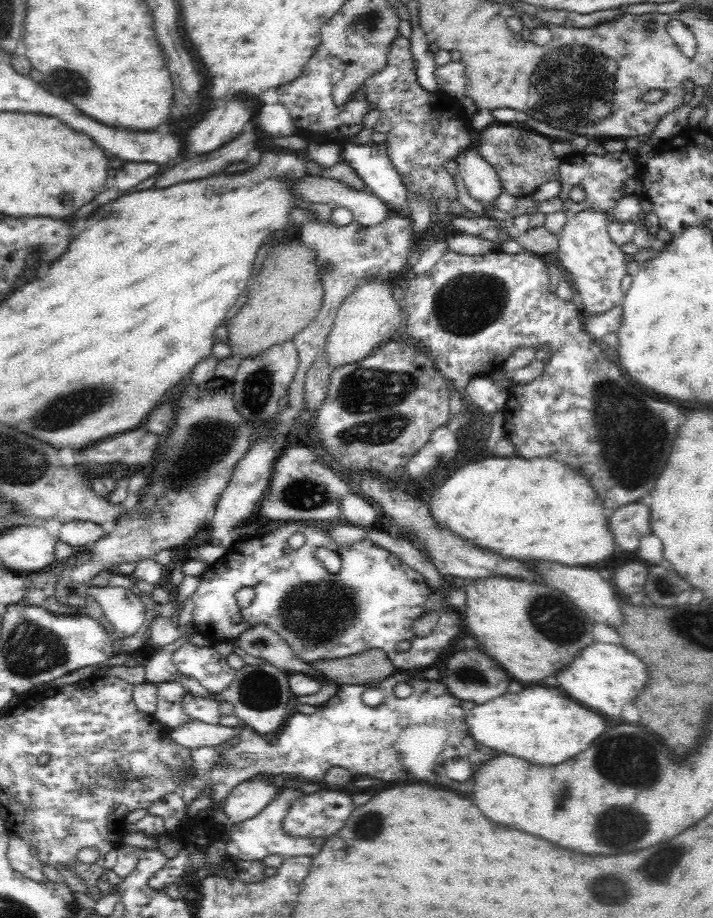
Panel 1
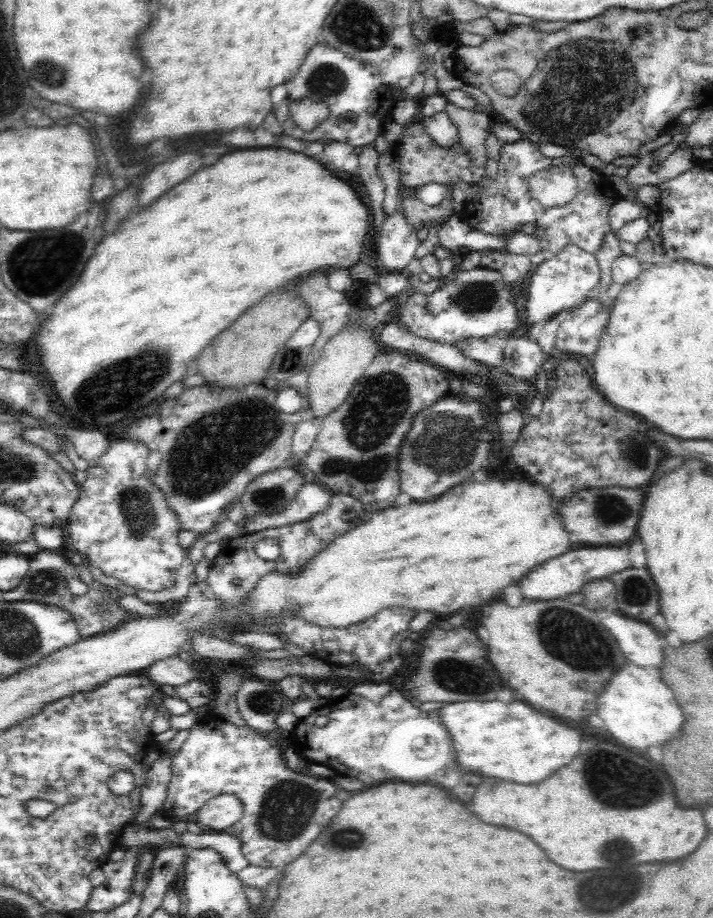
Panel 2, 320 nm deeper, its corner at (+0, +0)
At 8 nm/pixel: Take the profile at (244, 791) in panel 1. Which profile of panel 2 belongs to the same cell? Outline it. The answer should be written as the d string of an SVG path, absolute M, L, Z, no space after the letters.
M219 794L208 799L206 804L195 812L192 819L215 832L227 832L234 827L235 822L238 822L242 813L242 801L236 795Z

